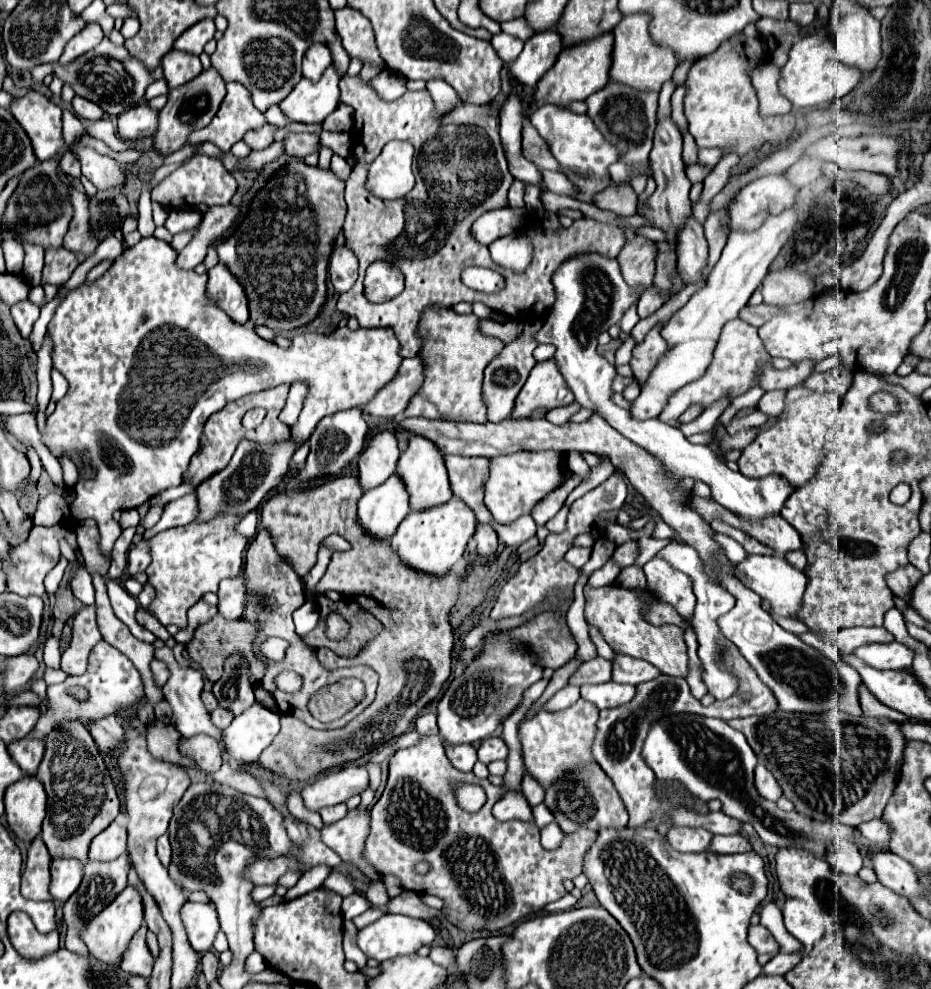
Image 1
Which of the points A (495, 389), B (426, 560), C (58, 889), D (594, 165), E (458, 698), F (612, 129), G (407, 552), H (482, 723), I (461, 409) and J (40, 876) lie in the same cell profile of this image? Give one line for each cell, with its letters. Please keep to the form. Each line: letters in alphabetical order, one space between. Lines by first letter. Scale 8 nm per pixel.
A
B G
C
D
E H
F
I
J

